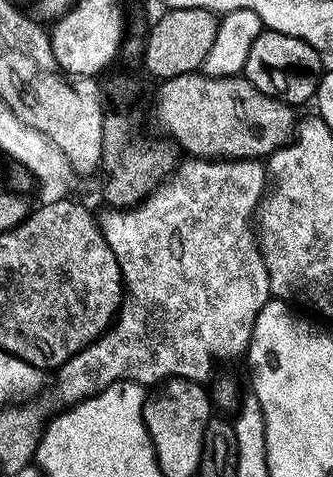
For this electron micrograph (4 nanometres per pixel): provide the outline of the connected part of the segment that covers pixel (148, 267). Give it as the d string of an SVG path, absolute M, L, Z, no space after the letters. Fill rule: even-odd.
M188 157L185 163L181 162L175 168L171 177L165 178L156 184L139 203L135 206L128 205L123 209L108 209L103 216L99 216L100 231L106 237L110 249L120 266L120 277L124 280L126 292L120 310L116 312L116 318L111 327L100 335L94 342L83 347L78 354L70 357L55 372L56 395L61 399L61 404L71 405L79 403L81 399L89 399L91 395L104 391L115 383L142 383L151 385L163 384L170 379L208 379L212 370L219 363L227 359L236 359L239 355L248 355L252 345L252 334L254 333L254 321L258 313L262 313L262 305L266 305L272 295L270 289L270 277L266 269L264 255L260 251L257 232L254 230L254 212L259 208L266 194L266 167L263 162L254 159L226 159L223 157Z

